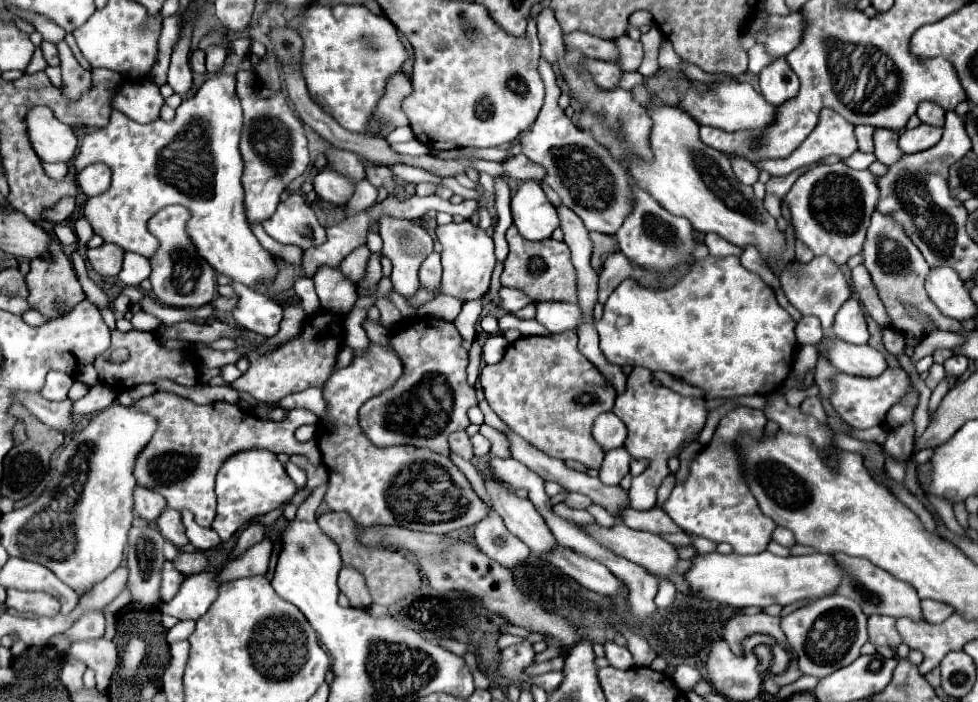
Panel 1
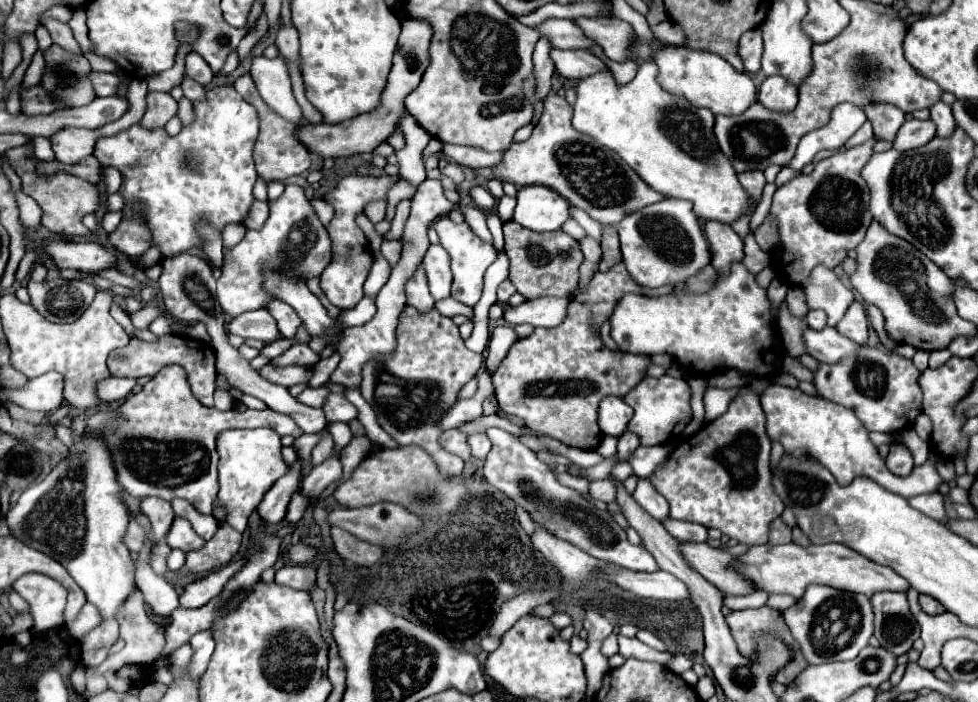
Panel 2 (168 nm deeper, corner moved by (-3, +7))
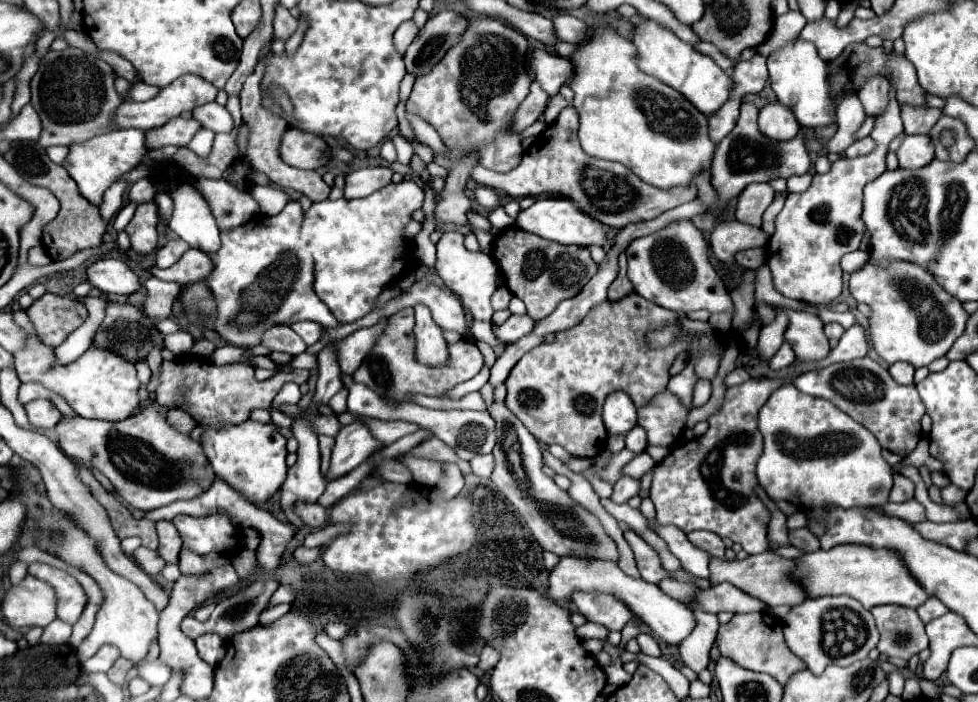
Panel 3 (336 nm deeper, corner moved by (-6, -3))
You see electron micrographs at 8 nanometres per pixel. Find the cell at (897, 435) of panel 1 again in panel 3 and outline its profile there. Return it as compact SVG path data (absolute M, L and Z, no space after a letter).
M895 473L895 475L893 475L893 481L895 481L895 483L893 483L893 489L891 489L889 501L903 503L903 501L907 501L907 499L913 497L913 489L915 489L913 481L909 481L907 477L903 477L901 473Z

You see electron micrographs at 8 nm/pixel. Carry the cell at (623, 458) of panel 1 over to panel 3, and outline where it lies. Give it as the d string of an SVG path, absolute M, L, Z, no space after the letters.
M635 425L627 435L625 435L625 449L633 453L643 453L647 449L647 433L643 427Z

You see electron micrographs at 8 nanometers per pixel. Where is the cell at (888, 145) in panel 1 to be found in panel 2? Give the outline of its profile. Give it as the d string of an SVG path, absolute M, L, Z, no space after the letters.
M868 103L864 107L864 113L874 127L874 135L888 141L894 139L894 135L898 133L900 125L906 119L904 113L896 105L890 105L890 103Z

